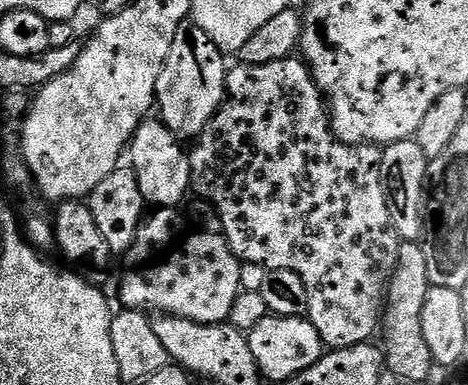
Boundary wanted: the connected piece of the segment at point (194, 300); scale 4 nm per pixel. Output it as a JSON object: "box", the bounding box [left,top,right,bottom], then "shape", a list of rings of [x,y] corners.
{"box":[118,208,243,324],"shape":[[[154,208],[138,225],[136,240],[124,256],[123,262],[126,263],[122,266],[122,283],[118,286],[118,294],[122,297],[121,305],[127,310],[149,312],[154,316],[170,314],[173,318],[183,318],[200,324],[227,321],[232,312],[232,304],[236,304],[239,294],[243,293],[243,263],[230,251],[230,245],[222,234],[203,234],[178,213],[174,208]]]}

